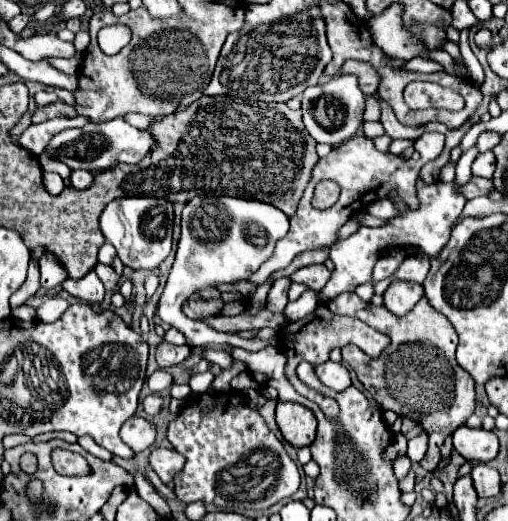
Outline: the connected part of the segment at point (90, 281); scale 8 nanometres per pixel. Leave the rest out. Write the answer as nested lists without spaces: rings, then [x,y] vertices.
[[[88,272],[84,278],[78,278],[78,280],[66,280],[62,284],[62,288],[76,296],[76,298],[82,298],[90,304],[98,304],[104,300],[104,286],[100,284],[98,276],[94,272]]]

